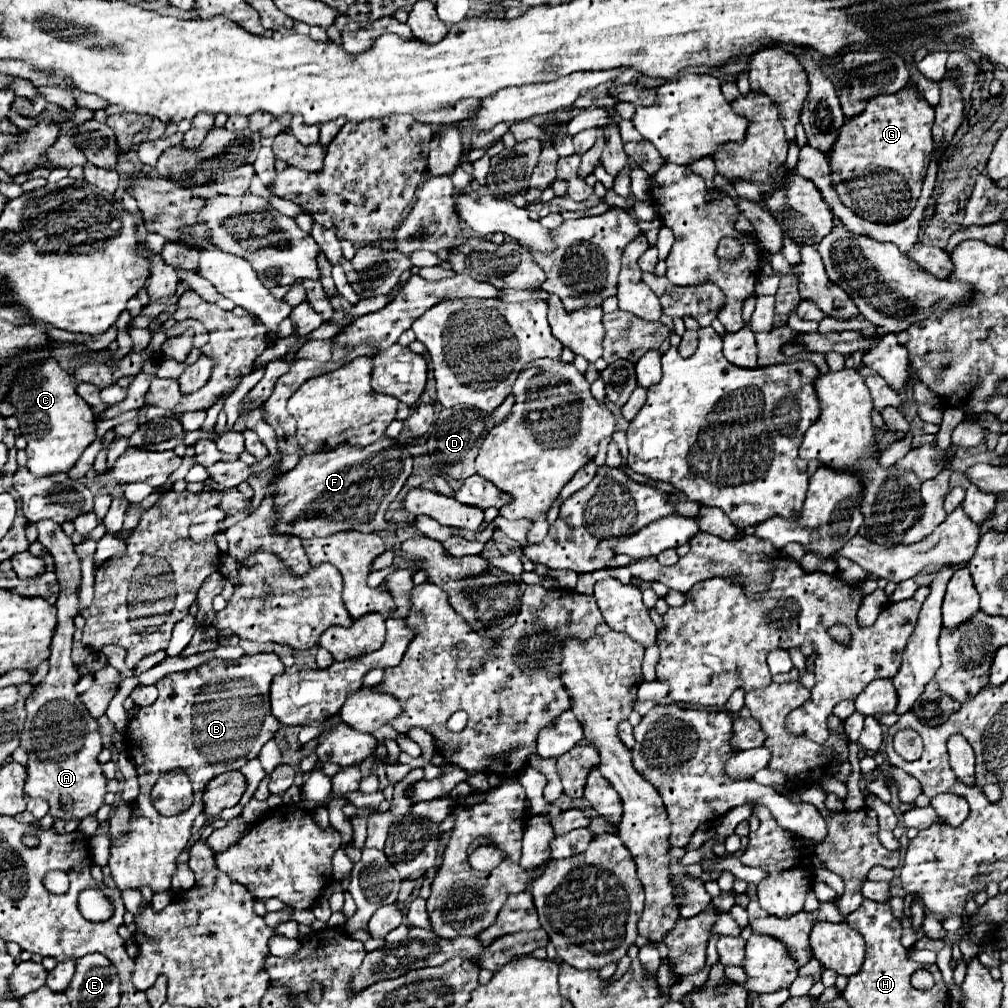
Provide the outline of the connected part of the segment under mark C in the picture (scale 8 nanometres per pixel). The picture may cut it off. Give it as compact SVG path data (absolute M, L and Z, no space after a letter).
M54 359L26 367L12 383L10 397L12 405L18 409L16 419L20 421L20 433L28 441L28 471L34 477L68 473L84 449L96 441L94 411L78 397L72 377Z

